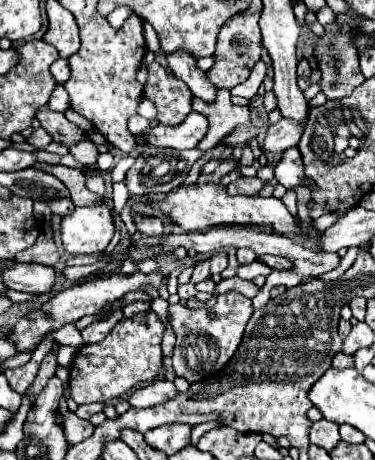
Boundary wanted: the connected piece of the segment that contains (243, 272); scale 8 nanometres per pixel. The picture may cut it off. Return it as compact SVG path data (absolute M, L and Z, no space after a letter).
M254 261L254 263L250 263L250 265L240 265L236 275L238 275L240 279L254 279L254 277L258 277L258 275L268 277L270 273L272 273L272 269L270 269L270 267L266 267L264 263Z

